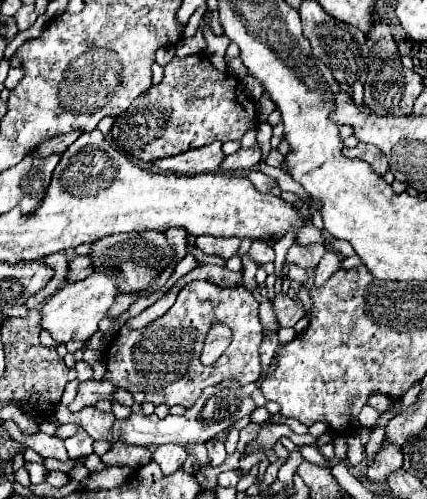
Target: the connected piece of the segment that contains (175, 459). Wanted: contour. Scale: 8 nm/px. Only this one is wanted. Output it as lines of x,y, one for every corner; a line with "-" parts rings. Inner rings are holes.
177,443
159,445
153,453
153,461
157,461
159,467
163,471
167,471
167,475
169,475
169,471
177,471
185,459
187,459
187,451

